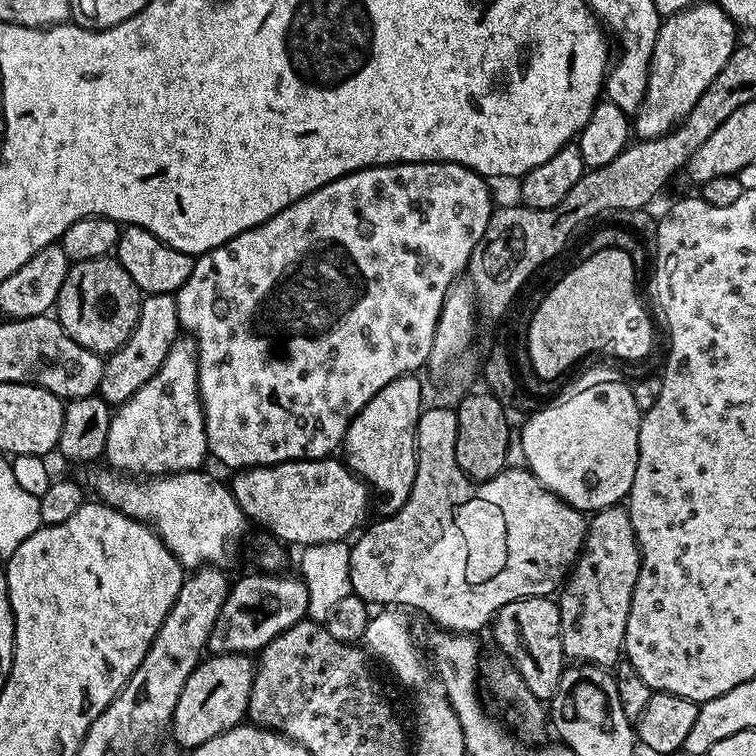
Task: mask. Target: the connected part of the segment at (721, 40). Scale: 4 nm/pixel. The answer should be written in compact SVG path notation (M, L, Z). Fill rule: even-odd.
M693 2L672 16L663 17L648 67L646 94L634 116L634 132L641 140L665 136L694 110L694 102L706 94L706 86L718 78L738 43L738 26L714 2Z

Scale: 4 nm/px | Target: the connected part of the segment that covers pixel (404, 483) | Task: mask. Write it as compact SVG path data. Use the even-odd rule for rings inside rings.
M409 374L407 376L400 376L394 382L390 382L382 390L378 390L378 394L374 394L374 398L370 398L370 402L366 402L366 406L355 416L350 422L350 426L346 430L344 435L344 442L342 445L342 460L344 464L347 465L349 471L354 475L358 476L363 480L369 489L374 493L374 500L380 503L381 513L391 514L400 509L401 506L406 502L406 498L410 498L410 490L414 486L414 478L416 477L416 423L420 420L420 414L422 411L422 403L420 404L420 399L423 398L424 392L420 389L420 379L421 377L416 374Z

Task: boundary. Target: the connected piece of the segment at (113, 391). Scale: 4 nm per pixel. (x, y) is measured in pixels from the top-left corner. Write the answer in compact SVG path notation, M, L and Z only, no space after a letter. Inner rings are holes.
M154 292L145 295L140 301L138 310L138 322L125 344L111 353L104 360L102 370L102 382L98 395L109 406L124 404L158 374L158 366L166 362L166 354L170 354L172 344L181 335L182 329L178 318L178 306L176 297L170 292Z

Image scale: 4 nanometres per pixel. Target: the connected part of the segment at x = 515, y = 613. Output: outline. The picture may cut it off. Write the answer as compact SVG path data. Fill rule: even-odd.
M527 596L521 600L502 606L490 633L500 643L499 651L511 660L513 666L522 674L530 694L541 702L548 699L560 688L560 679L564 676L566 657L562 650L560 633L560 605L547 596Z

